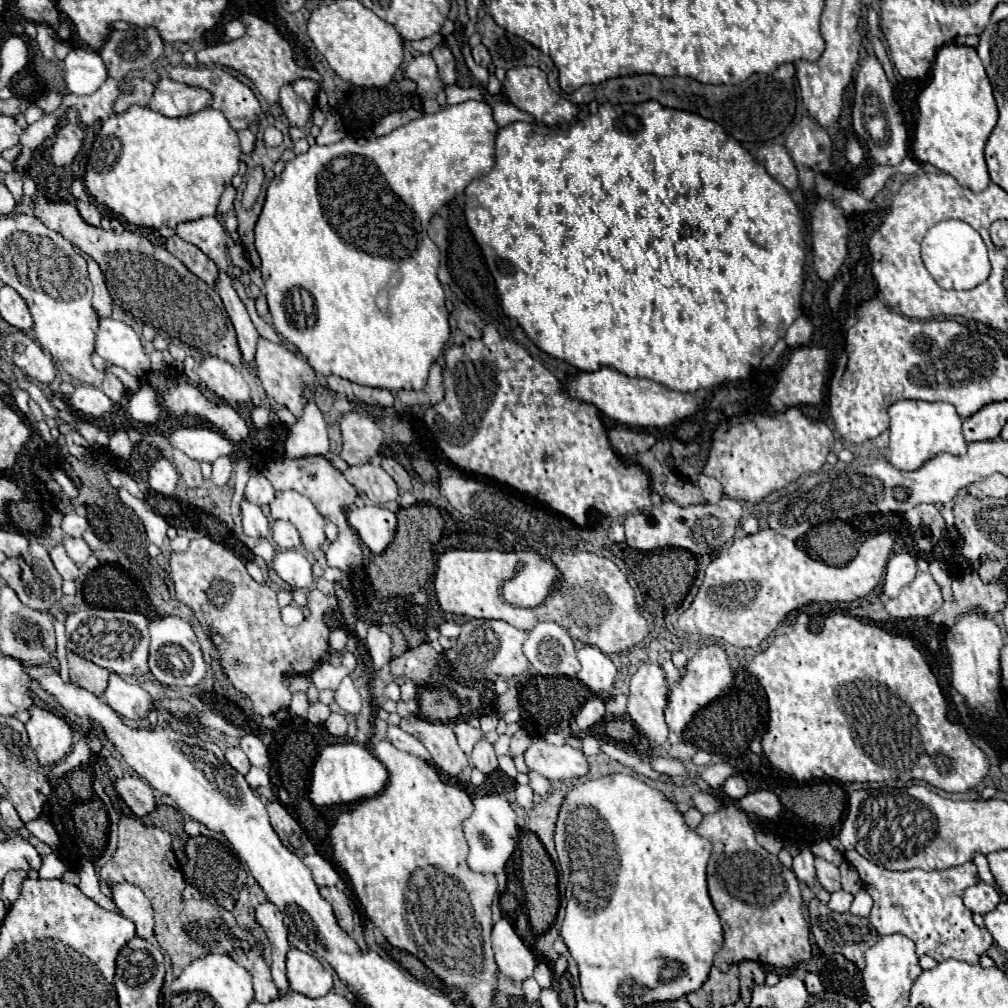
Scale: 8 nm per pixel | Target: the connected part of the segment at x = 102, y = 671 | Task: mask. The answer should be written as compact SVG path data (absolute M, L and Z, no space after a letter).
M68 652L68 664L70 664L70 680L76 686L80 686L96 696L104 694L108 676L110 676L110 672L106 668L100 668L94 662L88 662L82 656L72 654L72 652Z

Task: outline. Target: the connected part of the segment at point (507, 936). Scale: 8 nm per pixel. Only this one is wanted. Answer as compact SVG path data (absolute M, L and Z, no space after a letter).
M506 918L494 924L492 948L496 952L496 964L500 974L512 978L514 982L524 982L526 978L532 978L536 958L532 950L524 946L524 942L518 938Z

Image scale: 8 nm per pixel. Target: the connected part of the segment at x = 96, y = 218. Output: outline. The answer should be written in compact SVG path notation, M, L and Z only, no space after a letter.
M76 200L76 208L78 208L80 216L82 216L88 224L92 224L92 226L100 226L100 212L98 212L98 208L96 208L94 204Z

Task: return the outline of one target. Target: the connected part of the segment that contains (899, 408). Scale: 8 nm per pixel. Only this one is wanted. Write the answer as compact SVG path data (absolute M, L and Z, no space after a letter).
M900 400L888 408L888 416L890 416L890 462L898 470L916 470L938 452L950 452L958 456L966 454L962 420L956 408L948 402Z

